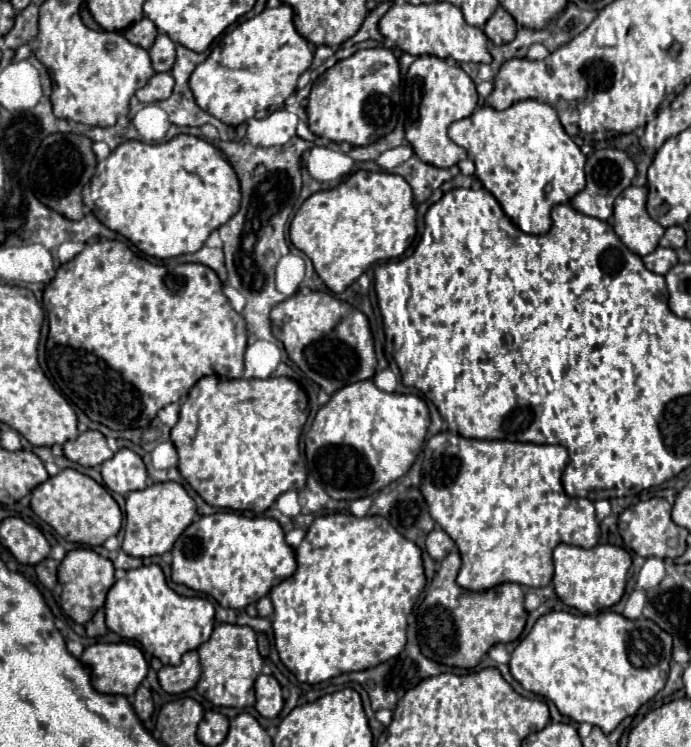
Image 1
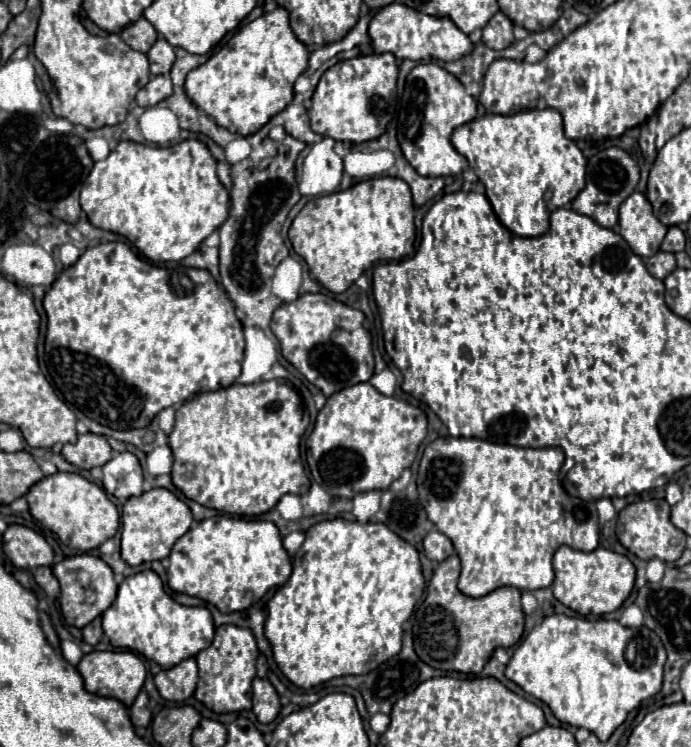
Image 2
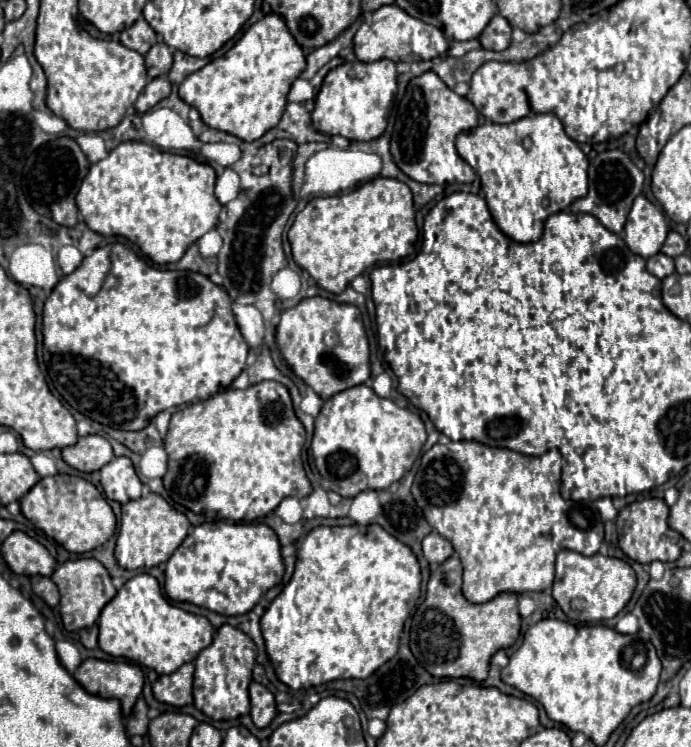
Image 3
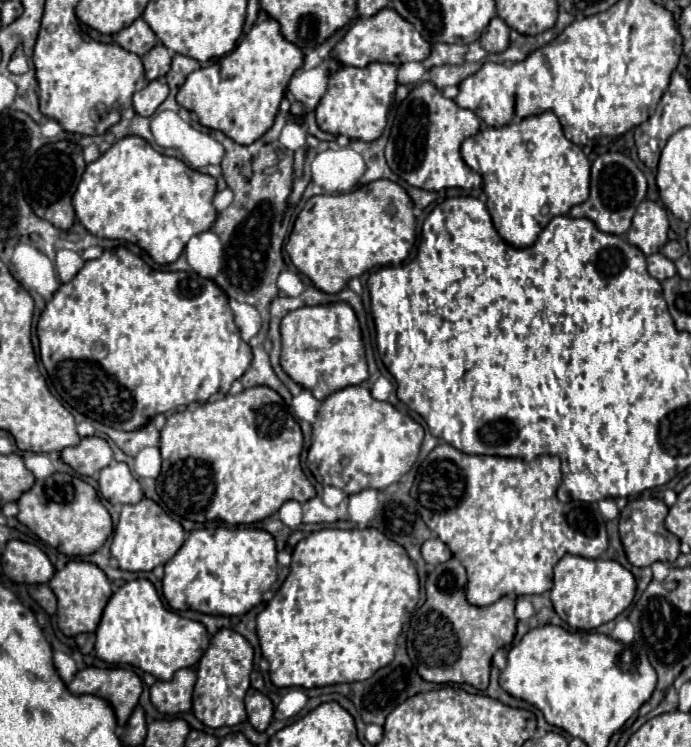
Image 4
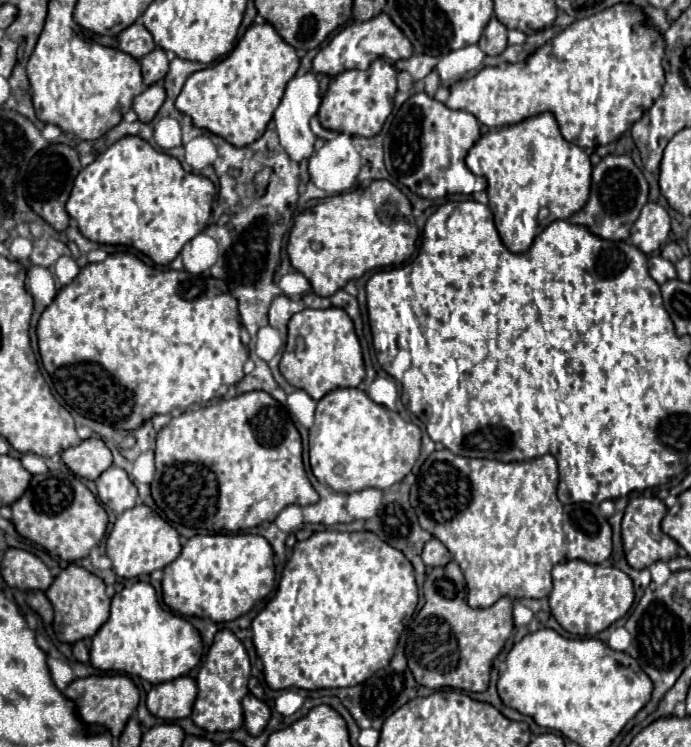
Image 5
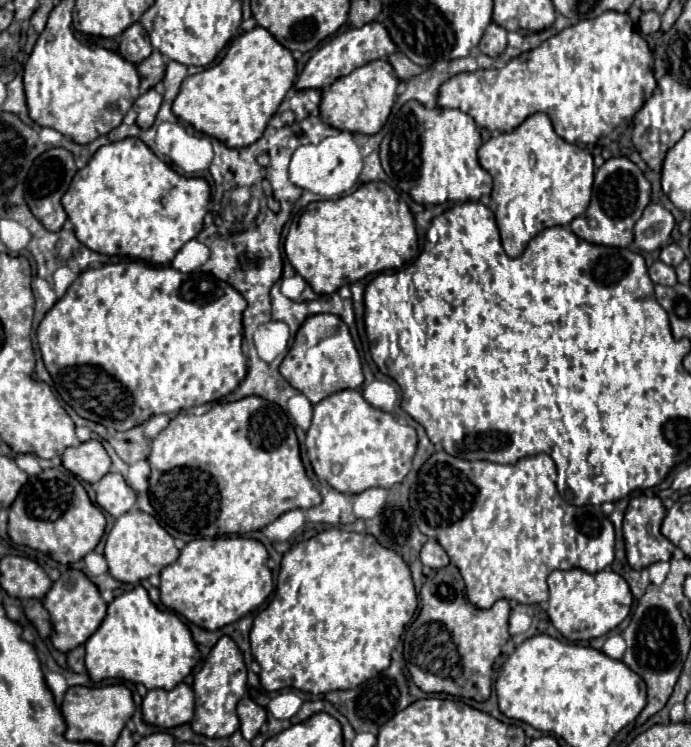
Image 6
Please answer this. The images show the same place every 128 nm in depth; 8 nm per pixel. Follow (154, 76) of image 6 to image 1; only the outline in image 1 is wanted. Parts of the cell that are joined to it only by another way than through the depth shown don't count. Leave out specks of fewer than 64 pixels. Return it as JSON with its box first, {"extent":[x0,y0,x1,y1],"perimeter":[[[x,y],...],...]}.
{"extent":[148,34,176,72],"perimeter":[[[160,34],[148,52],[150,52],[152,66],[156,72],[170,72],[172,70],[174,60],[176,60],[176,46],[166,34]]]}

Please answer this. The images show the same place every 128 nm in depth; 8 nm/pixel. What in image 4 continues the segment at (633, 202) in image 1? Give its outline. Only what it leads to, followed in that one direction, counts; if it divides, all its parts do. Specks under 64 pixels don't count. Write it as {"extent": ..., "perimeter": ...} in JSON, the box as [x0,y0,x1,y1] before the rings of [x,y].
{"extent":[626,200,668,256],"perimeter":[[[642,200],[626,234],[628,242],[646,256],[658,252],[668,240],[668,212],[652,200]]]}

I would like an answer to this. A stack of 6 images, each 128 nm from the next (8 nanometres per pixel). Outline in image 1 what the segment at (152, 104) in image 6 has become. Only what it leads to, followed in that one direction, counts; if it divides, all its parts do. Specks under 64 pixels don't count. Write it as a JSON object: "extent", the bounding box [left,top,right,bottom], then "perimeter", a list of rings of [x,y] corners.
{"extent":[136,74,174,104],"perimeter":[[[154,74],[144,88],[136,92],[136,98],[144,104],[154,104],[160,100],[166,100],[174,90],[174,78],[172,74]]]}

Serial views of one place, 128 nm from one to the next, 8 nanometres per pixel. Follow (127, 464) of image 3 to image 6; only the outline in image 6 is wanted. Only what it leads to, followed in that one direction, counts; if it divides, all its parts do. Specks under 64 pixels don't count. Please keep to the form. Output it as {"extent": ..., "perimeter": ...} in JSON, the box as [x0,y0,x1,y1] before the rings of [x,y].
{"extent":[94,472,136,518],"perimeter":[[[108,472],[100,482],[94,484],[96,502],[114,518],[126,514],[136,506],[136,492],[124,482],[122,474]]]}

